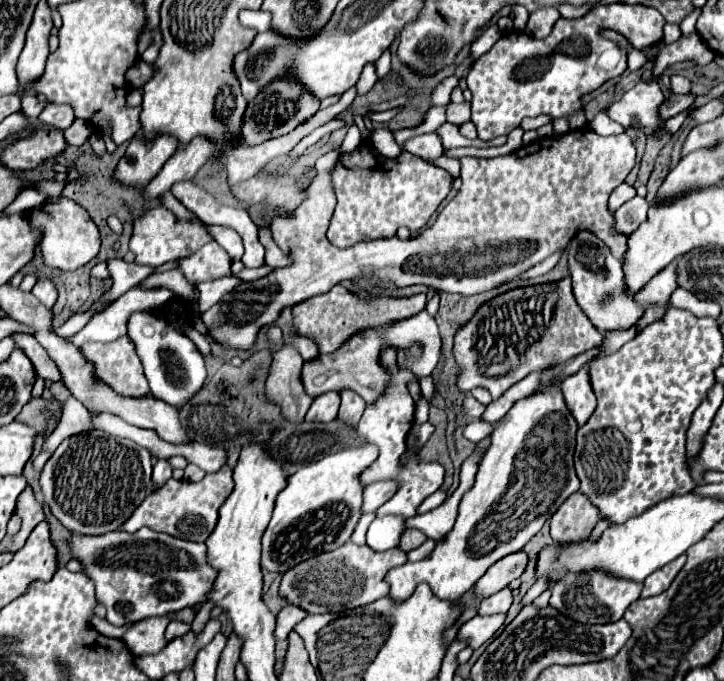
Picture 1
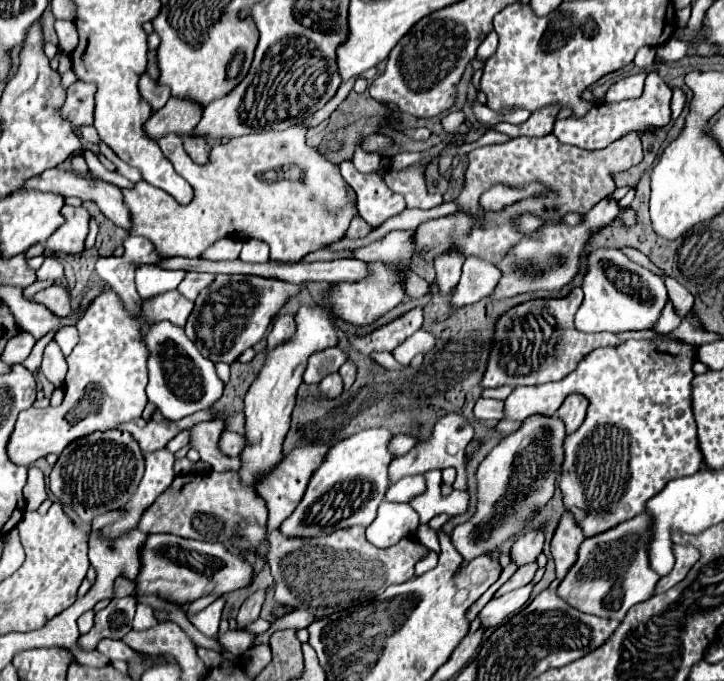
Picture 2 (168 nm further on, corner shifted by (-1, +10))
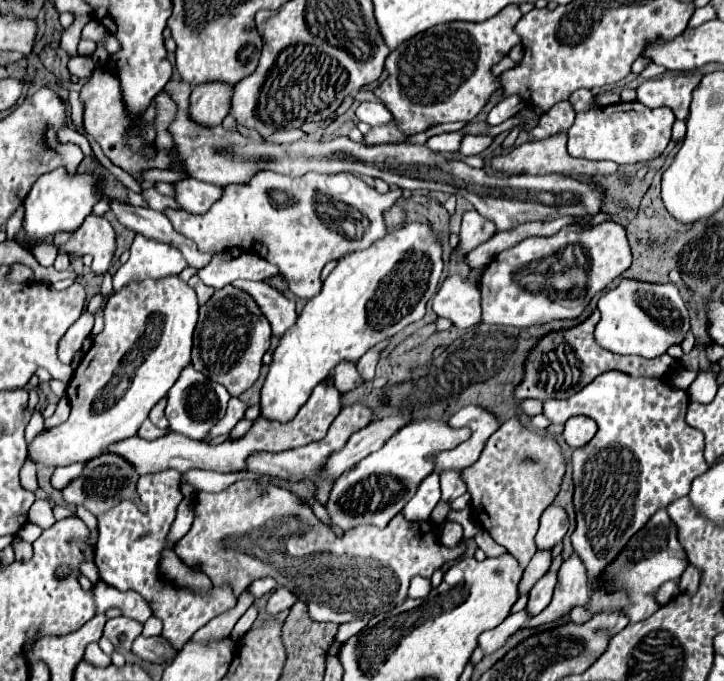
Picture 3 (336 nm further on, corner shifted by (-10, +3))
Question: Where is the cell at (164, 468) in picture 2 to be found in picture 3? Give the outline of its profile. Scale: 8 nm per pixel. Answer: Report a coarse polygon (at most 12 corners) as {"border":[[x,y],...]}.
{"border":[[176,469],[138,479],[140,501],[98,517],[96,567],[134,589],[176,649],[236,605],[158,579],[184,499]]}

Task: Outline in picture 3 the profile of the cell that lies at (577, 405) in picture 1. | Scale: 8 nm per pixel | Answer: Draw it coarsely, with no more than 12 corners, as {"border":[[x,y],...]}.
{"border":[[570,417],[562,439],[572,447],[586,445],[598,427],[590,417]]}

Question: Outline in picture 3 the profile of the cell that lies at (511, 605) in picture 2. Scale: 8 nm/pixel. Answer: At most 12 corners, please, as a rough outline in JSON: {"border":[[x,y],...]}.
{"border":[[546,573],[526,603],[528,617],[538,615],[552,599],[556,573]]}

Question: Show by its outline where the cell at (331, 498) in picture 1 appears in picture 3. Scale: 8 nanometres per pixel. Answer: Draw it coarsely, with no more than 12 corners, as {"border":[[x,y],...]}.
{"border":[[414,421],[344,471],[330,527],[384,527],[470,429]]}

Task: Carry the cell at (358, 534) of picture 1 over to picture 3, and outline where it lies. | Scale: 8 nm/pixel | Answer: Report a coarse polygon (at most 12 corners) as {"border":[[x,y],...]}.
{"border":[[430,473],[402,509],[408,521],[426,521],[440,501],[438,473]]}

